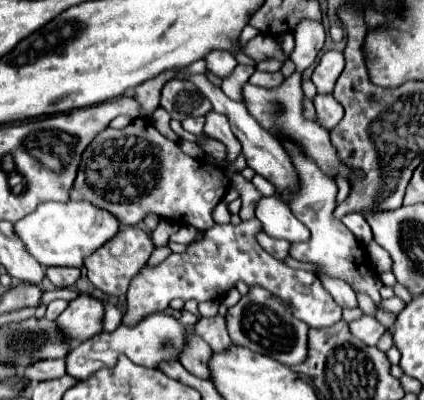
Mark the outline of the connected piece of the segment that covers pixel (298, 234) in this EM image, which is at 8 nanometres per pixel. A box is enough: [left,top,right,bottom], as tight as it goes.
[255,194,309,242]

